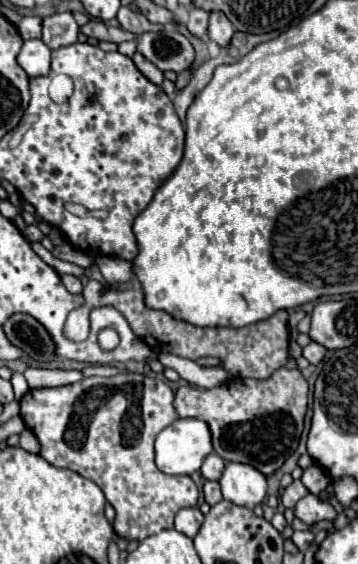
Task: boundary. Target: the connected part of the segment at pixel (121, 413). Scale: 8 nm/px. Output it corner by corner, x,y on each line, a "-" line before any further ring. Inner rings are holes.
117,373
113,377
87,377
63,387
29,389
19,405
25,425
33,431
41,445
41,457
55,467
71,469
93,481
115,509
117,535
143,541
163,529
171,529
177,511
183,507
197,507
199,499
199,489
189,475
165,475
155,465
155,437
177,419
173,399
175,393
161,377

